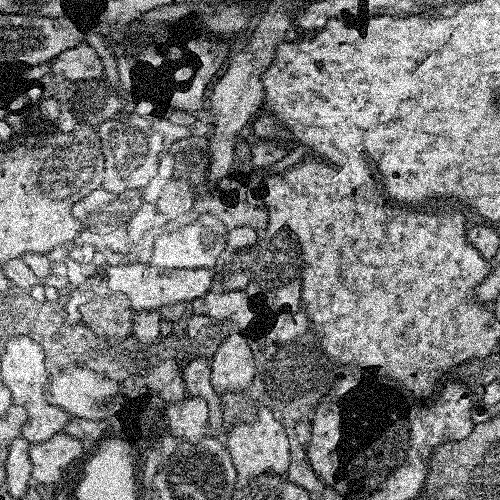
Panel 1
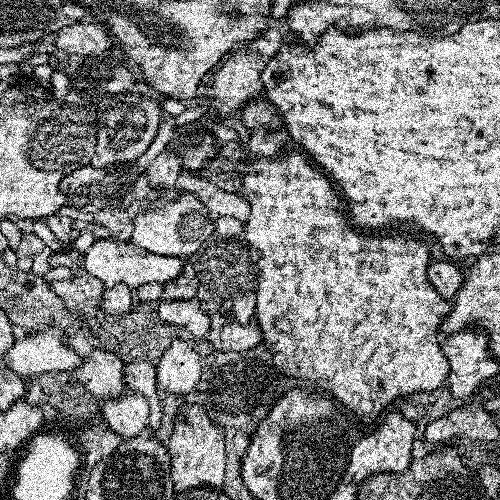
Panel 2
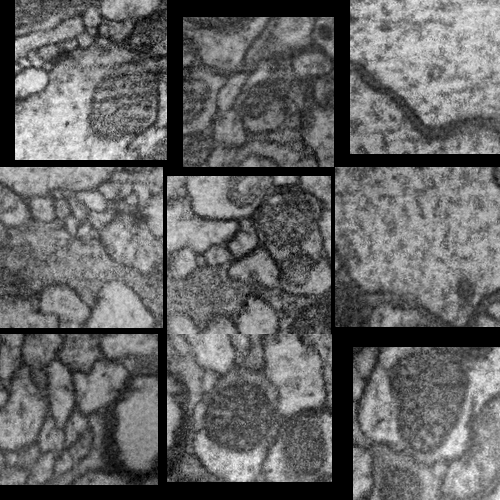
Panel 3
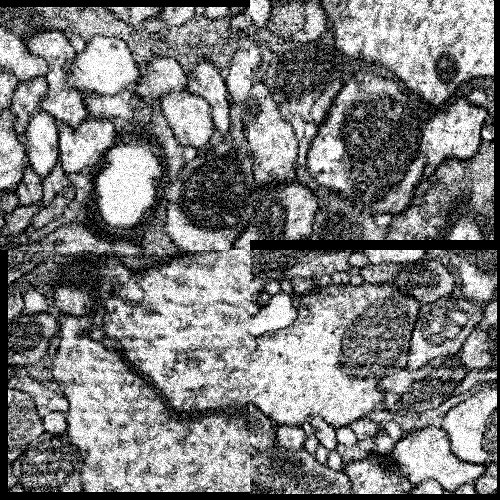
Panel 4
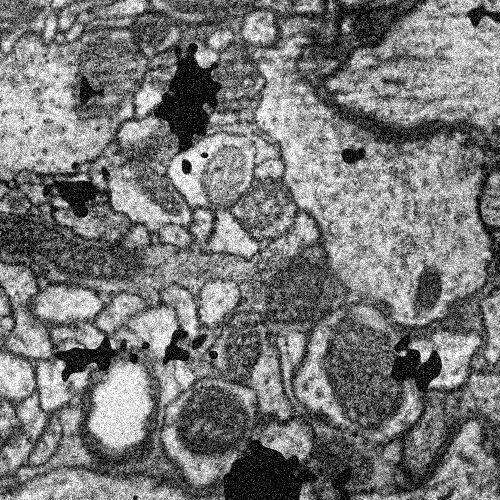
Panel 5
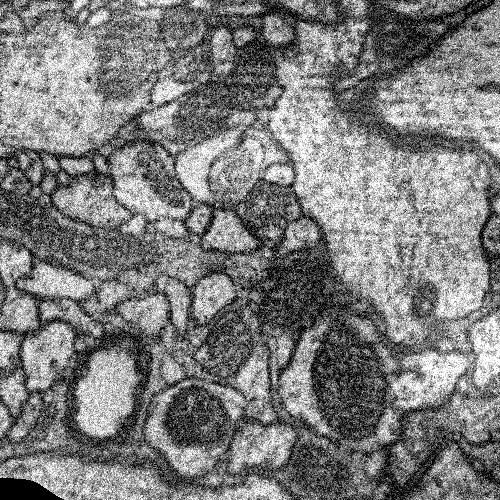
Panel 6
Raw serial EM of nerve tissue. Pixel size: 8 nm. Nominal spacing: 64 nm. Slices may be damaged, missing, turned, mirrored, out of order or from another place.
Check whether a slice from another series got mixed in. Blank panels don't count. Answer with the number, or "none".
none

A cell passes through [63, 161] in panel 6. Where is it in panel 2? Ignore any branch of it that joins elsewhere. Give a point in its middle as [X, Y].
[61, 227]

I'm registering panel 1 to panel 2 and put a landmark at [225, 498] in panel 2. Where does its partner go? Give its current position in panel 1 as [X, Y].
[292, 481]

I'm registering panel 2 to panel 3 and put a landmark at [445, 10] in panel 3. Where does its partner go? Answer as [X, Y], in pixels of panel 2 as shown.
[396, 105]

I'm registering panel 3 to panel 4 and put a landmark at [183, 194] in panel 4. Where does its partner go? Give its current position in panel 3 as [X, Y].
[209, 414]

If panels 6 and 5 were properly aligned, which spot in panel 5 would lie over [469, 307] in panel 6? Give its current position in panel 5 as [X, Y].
[475, 281]

